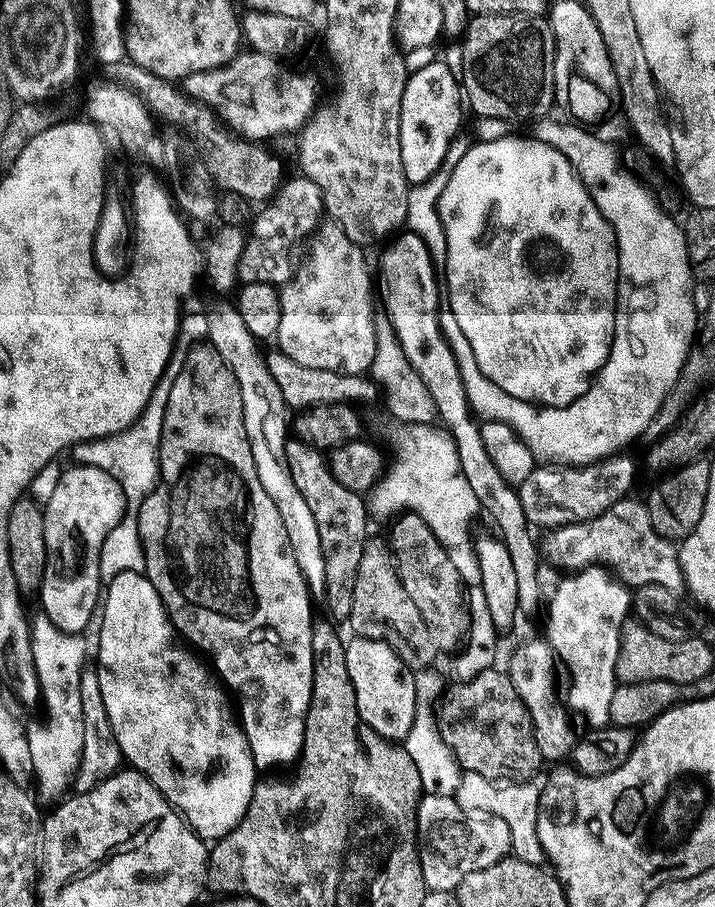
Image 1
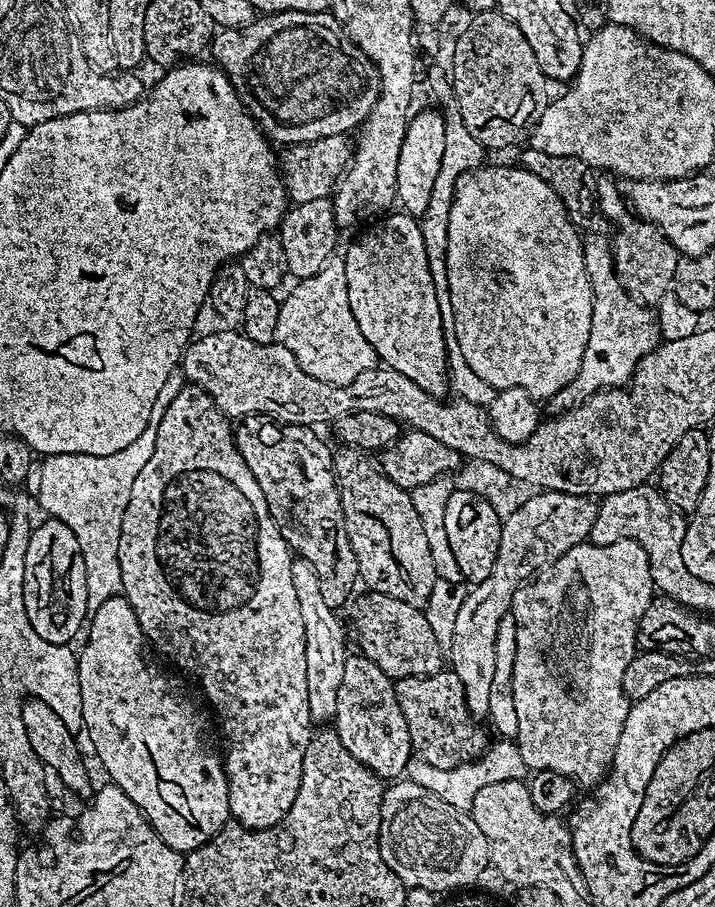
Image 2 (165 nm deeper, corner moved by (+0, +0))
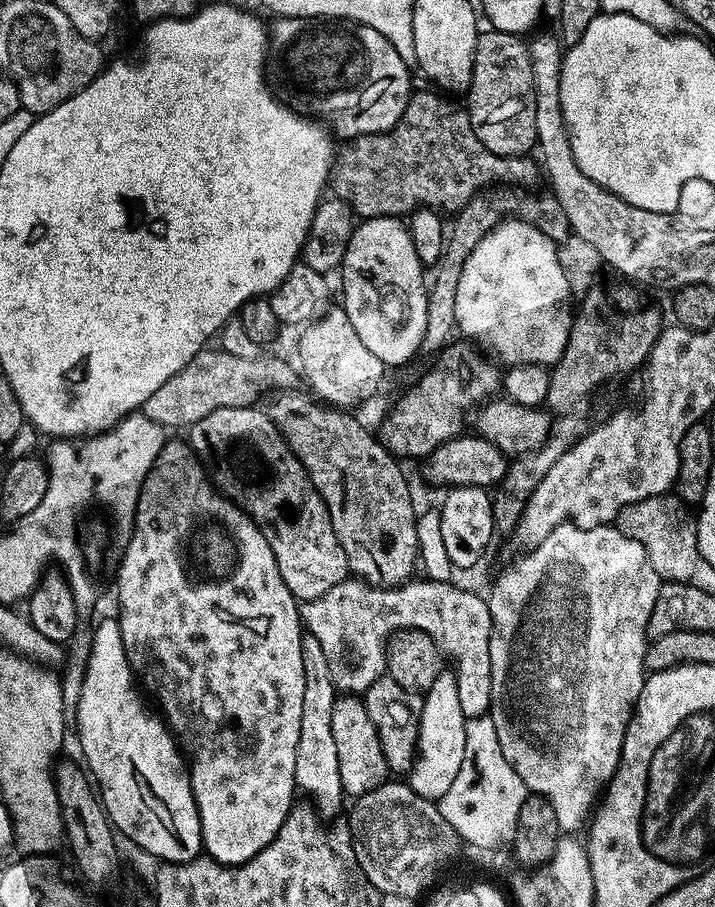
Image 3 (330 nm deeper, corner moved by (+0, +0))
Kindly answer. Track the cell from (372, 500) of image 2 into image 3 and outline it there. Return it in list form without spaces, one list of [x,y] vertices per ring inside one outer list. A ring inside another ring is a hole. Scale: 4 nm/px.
[[[280,394],[275,397],[276,400],[266,412],[271,421],[276,425],[277,431],[283,436],[285,444],[288,445],[290,451],[295,454],[297,460],[304,465],[304,471],[308,473],[309,480],[312,481],[313,488],[319,492],[321,498],[324,499],[324,504],[328,507],[328,517],[332,520],[332,529],[336,531],[336,538],[342,550],[344,557],[348,560],[348,571],[353,577],[359,578],[366,584],[374,584],[377,588],[394,588],[397,584],[406,584],[413,579],[415,570],[418,568],[418,557],[420,555],[420,547],[418,546],[418,534],[416,533],[416,521],[418,519],[417,509],[412,509],[412,496],[408,493],[408,484],[404,481],[404,472],[400,469],[401,461],[390,455],[384,449],[384,445],[380,443],[379,439],[373,433],[367,432],[358,424],[355,415],[349,414],[344,410],[337,410],[335,407],[321,406],[316,404],[303,404],[300,400],[295,400],[292,394]]]

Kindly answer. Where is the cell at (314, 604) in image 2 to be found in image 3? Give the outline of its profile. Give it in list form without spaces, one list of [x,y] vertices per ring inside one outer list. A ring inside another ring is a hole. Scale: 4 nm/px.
[[[314,642],[305,643],[302,724],[298,726],[298,754],[294,762],[294,774],[297,789],[316,799],[315,807],[322,816],[334,815],[342,797],[338,746],[334,746],[334,730],[330,730],[330,714],[336,704],[337,694],[338,689],[330,678],[330,666],[326,666],[326,658],[320,652],[320,647]]]

